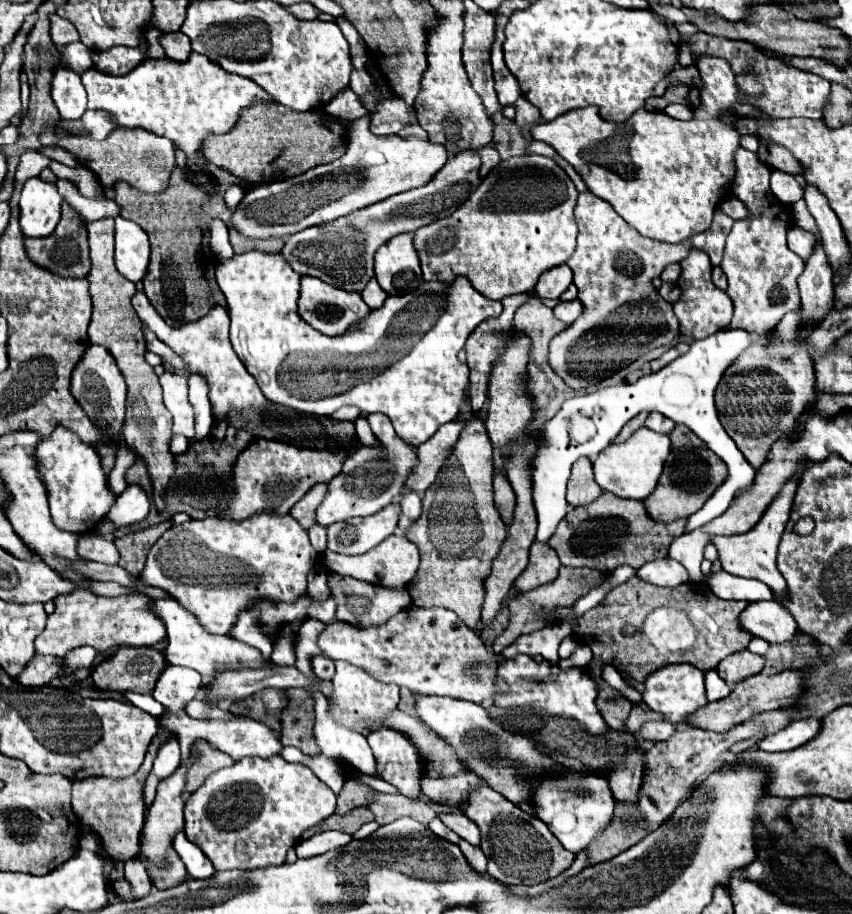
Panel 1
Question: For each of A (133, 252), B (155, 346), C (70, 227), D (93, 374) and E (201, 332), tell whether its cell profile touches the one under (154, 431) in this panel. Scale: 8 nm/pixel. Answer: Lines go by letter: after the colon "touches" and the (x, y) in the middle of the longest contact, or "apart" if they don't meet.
A: touches (114, 258)
B: touches (144, 337)
C: touches (89, 250)
D: touches (120, 373)
E: touches (134, 308)

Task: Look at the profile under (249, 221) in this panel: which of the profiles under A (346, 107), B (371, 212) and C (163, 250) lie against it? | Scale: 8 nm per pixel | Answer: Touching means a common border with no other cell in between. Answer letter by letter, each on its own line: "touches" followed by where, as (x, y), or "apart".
A: touches (358, 118)
B: touches (368, 205)
C: touches (229, 216)

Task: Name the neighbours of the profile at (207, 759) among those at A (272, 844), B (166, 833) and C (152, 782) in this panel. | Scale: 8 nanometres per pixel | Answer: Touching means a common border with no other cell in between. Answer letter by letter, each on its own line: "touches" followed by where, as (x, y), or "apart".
A: touches (208, 776)
B: touches (186, 772)
C: apart

